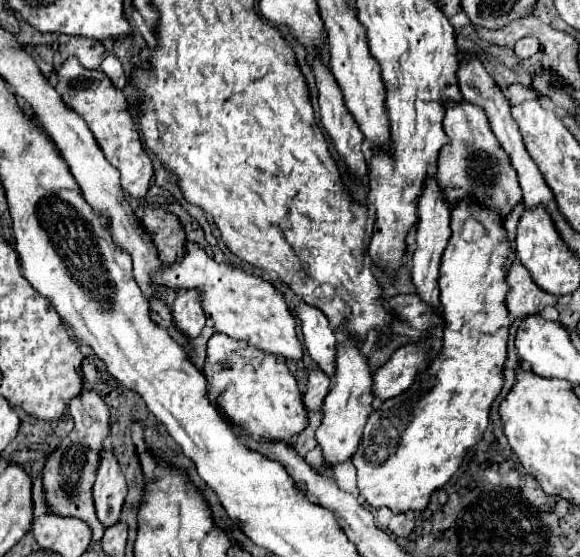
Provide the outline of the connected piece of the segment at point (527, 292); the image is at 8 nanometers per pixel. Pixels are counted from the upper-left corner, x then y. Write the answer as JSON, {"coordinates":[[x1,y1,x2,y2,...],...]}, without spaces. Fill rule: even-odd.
{"coordinates":[[515,260,509,274,507,282,511,284,511,292,507,294,507,308,513,318,521,318,527,314,539,314,545,306,557,304,557,296,549,296,549,292,541,292,537,284,533,284,533,278,529,276,529,270]]}

